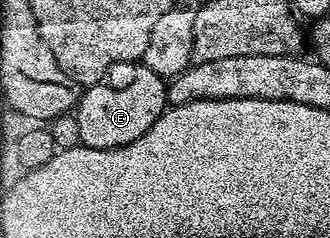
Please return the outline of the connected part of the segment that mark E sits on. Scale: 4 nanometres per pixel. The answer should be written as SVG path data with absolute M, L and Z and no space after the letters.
M140 69L140 74L132 82L124 86L107 86L100 84L88 86L80 93L79 105L75 107L73 116L77 120L79 141L89 148L121 148L125 144L133 144L137 136L145 136L149 128L153 128L169 103L167 100L168 83L152 70Z

